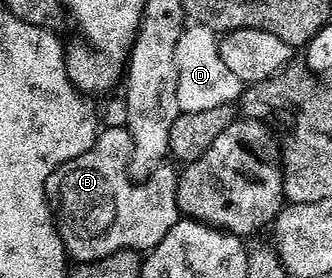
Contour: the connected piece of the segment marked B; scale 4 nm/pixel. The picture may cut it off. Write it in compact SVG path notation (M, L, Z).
M126 127L104 128L89 151L57 166L48 175L45 195L72 262L100 261L122 249L150 251L165 239L169 227L180 220L175 198L179 182L176 170L160 163L152 168L138 189L130 170L132 151L133 143Z

